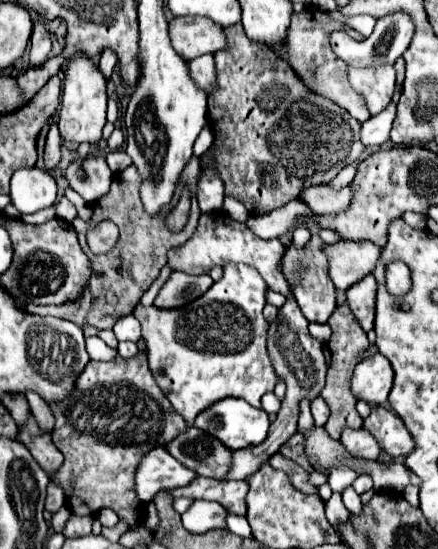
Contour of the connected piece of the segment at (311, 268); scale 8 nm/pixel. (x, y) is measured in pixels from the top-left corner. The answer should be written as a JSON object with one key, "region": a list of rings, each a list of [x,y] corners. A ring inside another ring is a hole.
{"region":[[[313,235],[303,249],[289,247],[285,251],[285,261],[281,263],[285,271],[285,279],[289,281],[289,287],[293,291],[293,297],[297,299],[303,315],[311,323],[327,323],[327,319],[335,311],[335,289],[333,289],[333,281],[329,281],[327,275],[327,261],[325,255],[321,253],[321,245],[325,243],[317,235]]]}

